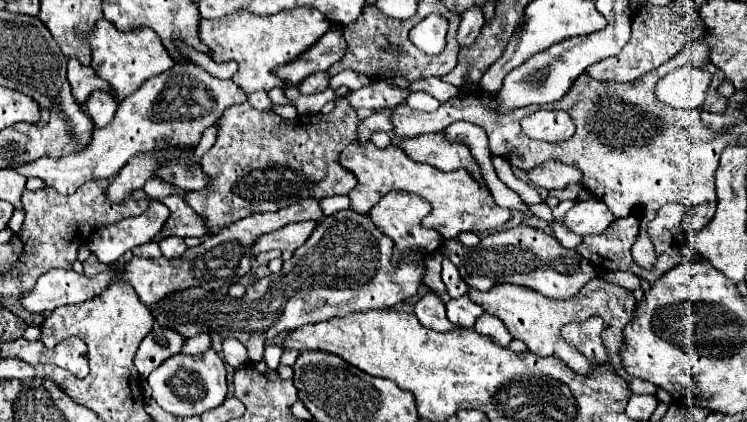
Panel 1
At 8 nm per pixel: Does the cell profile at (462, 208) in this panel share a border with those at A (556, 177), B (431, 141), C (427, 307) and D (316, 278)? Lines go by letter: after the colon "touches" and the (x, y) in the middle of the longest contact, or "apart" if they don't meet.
A: apart
B: touches (439, 168)
C: apart
D: touches (358, 212)

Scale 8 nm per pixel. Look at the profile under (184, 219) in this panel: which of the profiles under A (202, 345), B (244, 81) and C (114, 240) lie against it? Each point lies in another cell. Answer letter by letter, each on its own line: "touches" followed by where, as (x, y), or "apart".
A: apart
B: apart
C: touches (165, 220)

